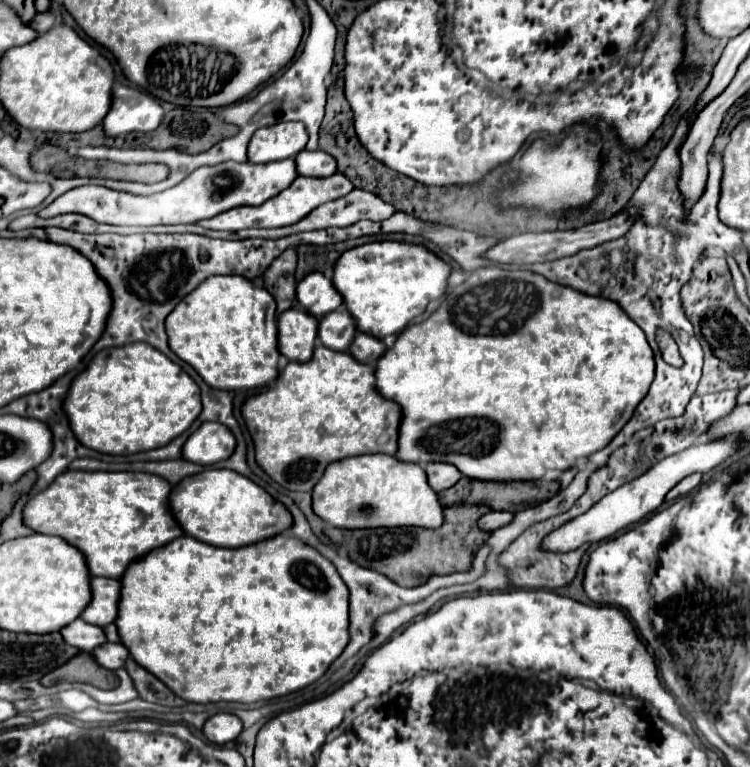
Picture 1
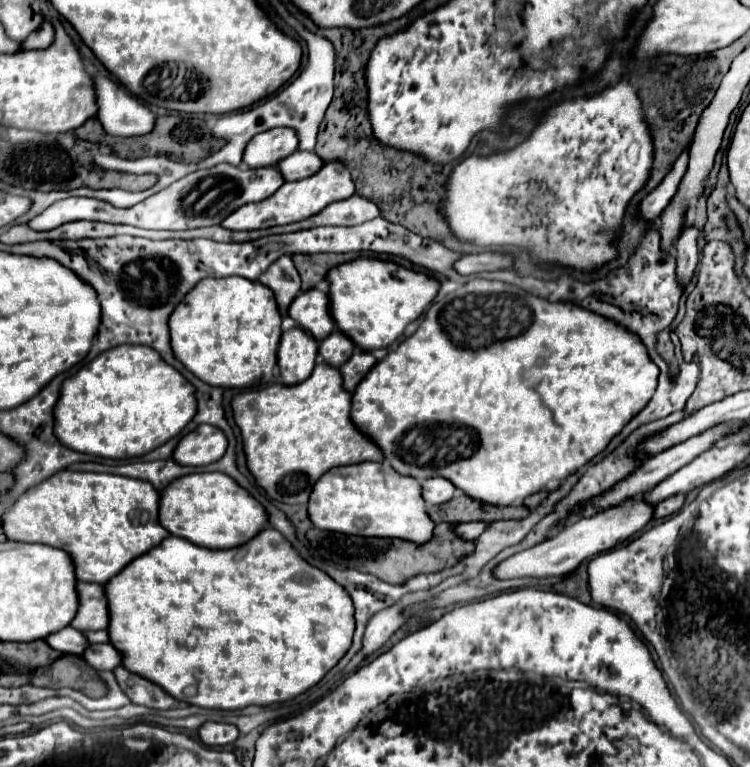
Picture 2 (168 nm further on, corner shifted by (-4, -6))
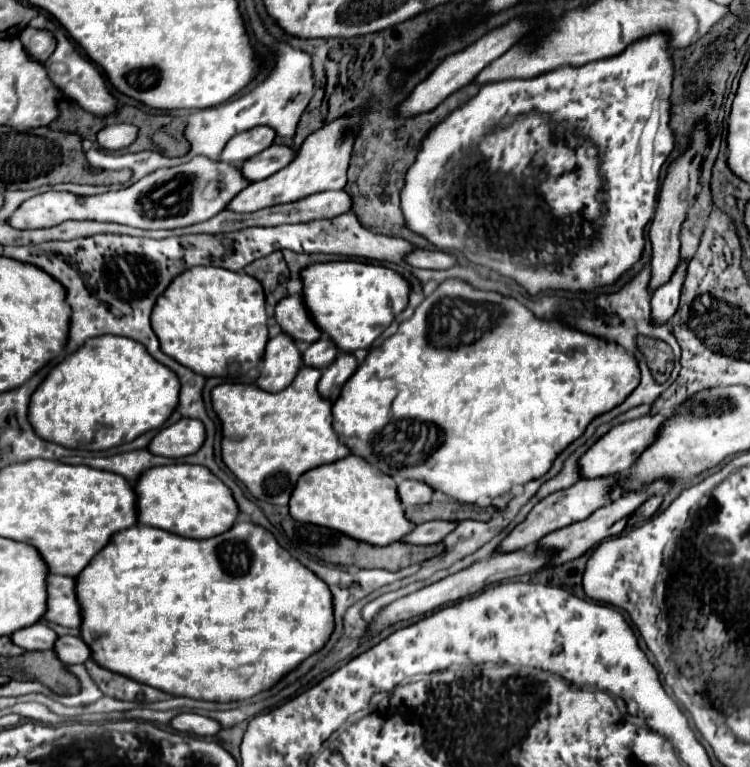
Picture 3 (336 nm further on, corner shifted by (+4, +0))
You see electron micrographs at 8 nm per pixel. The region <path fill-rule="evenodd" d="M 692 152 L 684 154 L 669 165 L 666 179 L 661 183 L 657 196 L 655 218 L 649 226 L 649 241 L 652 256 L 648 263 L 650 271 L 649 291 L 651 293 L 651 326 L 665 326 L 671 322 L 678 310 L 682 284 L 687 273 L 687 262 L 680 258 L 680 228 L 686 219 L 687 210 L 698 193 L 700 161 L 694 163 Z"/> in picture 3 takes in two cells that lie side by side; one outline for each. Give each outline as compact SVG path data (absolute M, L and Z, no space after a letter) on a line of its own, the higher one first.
M692 152L684 154L684 157L678 158L669 165L666 179L661 183L659 194L657 196L657 207L655 209L655 218L649 226L649 241L652 244L652 256L648 263L650 271L649 291L658 290L659 287L666 286L666 283L673 278L674 271L677 270L680 258L680 228L684 219L686 219L687 210L691 202L698 193L700 161L694 163Z
M681 261L666 286L651 294L651 326L665 326L678 310L682 284L687 273L687 262Z

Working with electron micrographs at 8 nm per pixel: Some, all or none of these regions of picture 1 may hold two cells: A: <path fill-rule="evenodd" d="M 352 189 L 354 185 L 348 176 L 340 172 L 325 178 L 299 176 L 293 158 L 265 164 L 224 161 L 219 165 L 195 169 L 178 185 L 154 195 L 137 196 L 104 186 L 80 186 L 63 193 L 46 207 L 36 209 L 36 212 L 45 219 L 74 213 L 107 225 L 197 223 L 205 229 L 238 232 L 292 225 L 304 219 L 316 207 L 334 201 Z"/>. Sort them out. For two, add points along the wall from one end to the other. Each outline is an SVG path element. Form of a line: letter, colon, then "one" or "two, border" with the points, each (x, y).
A: two, border (299, 176), (277, 194), (260, 204), (236, 206), (214, 216), (201, 218), (196, 222)

